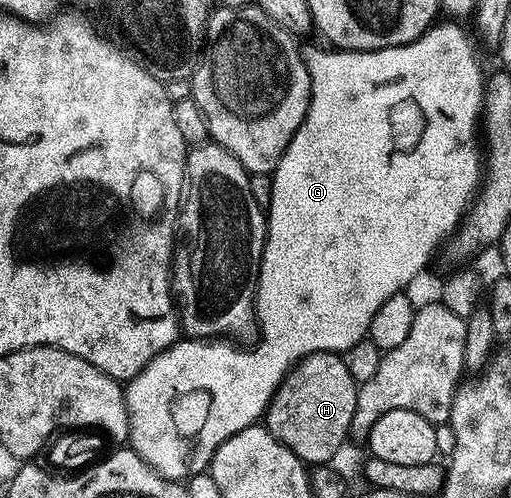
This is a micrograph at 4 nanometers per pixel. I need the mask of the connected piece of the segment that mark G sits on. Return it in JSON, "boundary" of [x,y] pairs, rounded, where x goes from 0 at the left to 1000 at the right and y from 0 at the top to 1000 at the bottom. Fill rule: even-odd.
{"boundary":[[[853,44],[838,54],[832,68],[820,78],[810,78],[806,86],[795,86],[783,94],[755,94],[744,102],[703,102],[697,106],[648,106],[656,110],[616,110],[605,118],[605,141],[609,147],[609,215],[601,221],[597,243],[581,259],[581,267],[566,283],[566,291],[558,299],[558,307],[550,315],[550,323],[538,335],[530,351],[532,363],[532,408],[530,416],[519,424],[523,442],[523,482],[515,488],[515,514],[507,518],[507,542],[503,546],[503,566],[499,572],[499,647],[503,651],[503,673],[509,673],[515,683],[501,693],[493,705],[474,705],[468,697],[458,697],[458,687],[438,685],[429,677],[411,681],[384,681],[380,677],[352,679],[331,701],[323,701],[313,713],[303,713],[299,725],[292,725],[292,733],[284,733],[284,741],[276,741],[276,749],[268,749],[268,757],[260,757],[247,771],[245,791],[249,795],[249,827],[252,829],[252,853],[256,855],[256,871],[252,876],[254,904],[272,912],[286,930],[290,930],[309,954],[319,954],[325,962],[341,962],[344,966],[364,966],[376,954],[395,954],[413,936],[413,920],[421,914],[421,904],[438,890],[448,878],[456,878],[464,869],[472,869],[472,861],[505,851],[517,839],[523,815],[530,811],[530,799],[538,793],[538,783],[546,779],[548,765],[558,759],[562,747],[601,713],[613,709],[628,709],[630,705],[652,705],[669,709],[681,705],[691,693],[699,693],[706,683],[718,679],[718,663],[730,645],[730,629],[738,629],[738,620],[746,620],[746,612],[753,612],[753,604],[761,604],[761,596],[783,590],[796,574],[826,548],[836,536],[836,526],[843,520],[843,510],[859,496],[859,486],[867,478],[873,482],[906,448],[910,434],[916,430],[918,418],[933,400],[933,386],[941,376],[941,335],[937,343],[937,279],[941,287],[941,233],[947,229],[945,219],[945,189],[949,185],[949,145],[937,129],[937,118],[930,112],[930,94],[922,88],[922,78],[896,54],[890,46]]]}

